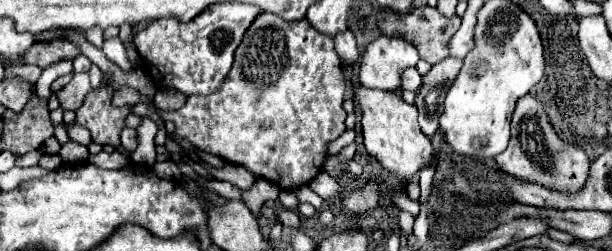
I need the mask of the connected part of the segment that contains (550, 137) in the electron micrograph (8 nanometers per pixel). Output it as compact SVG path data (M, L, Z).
M526 94L516 102L516 110L512 116L512 138L508 148L500 156L496 156L496 164L500 170L520 180L544 186L554 192L574 194L584 188L592 158L580 146L570 146L560 140L542 104Z

